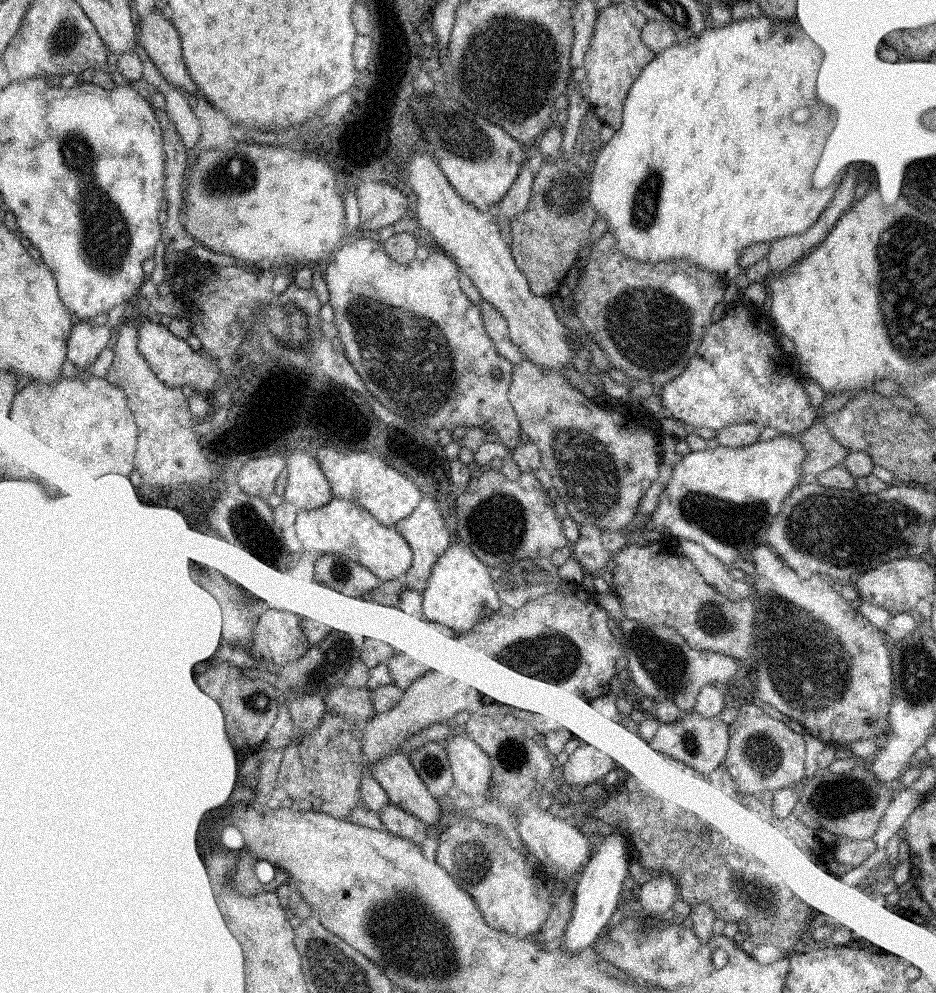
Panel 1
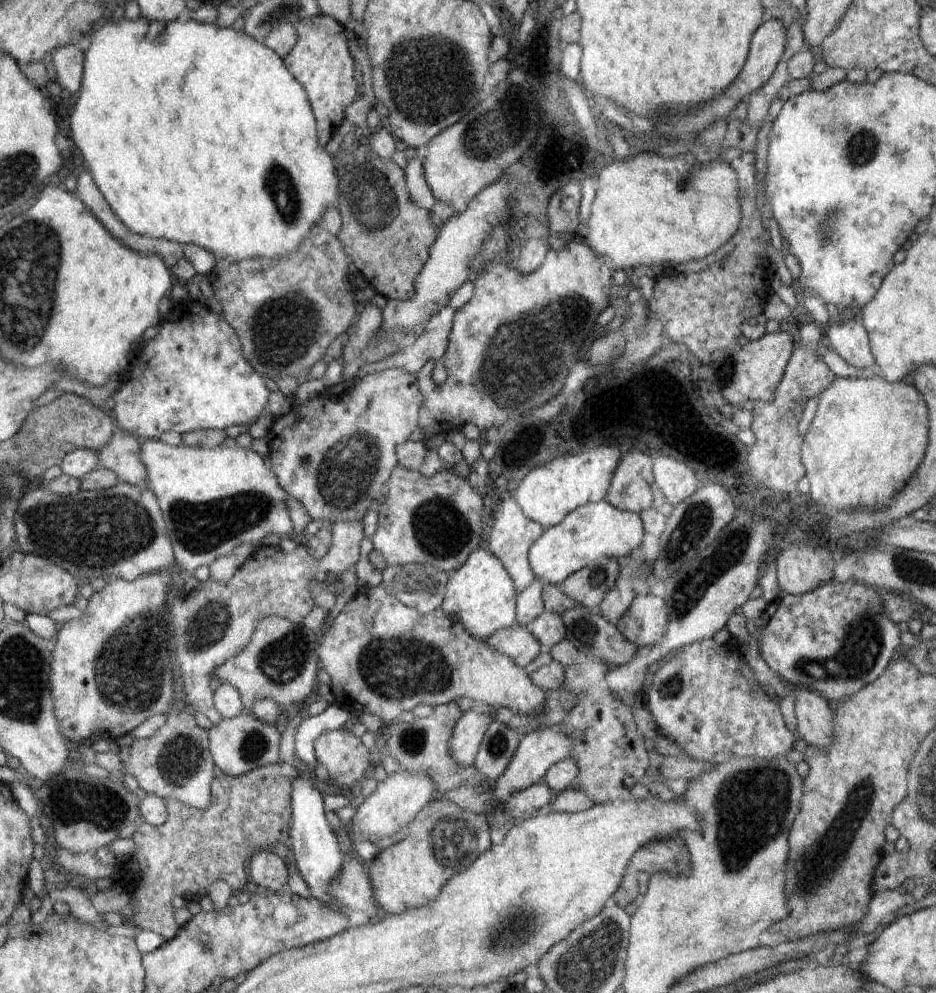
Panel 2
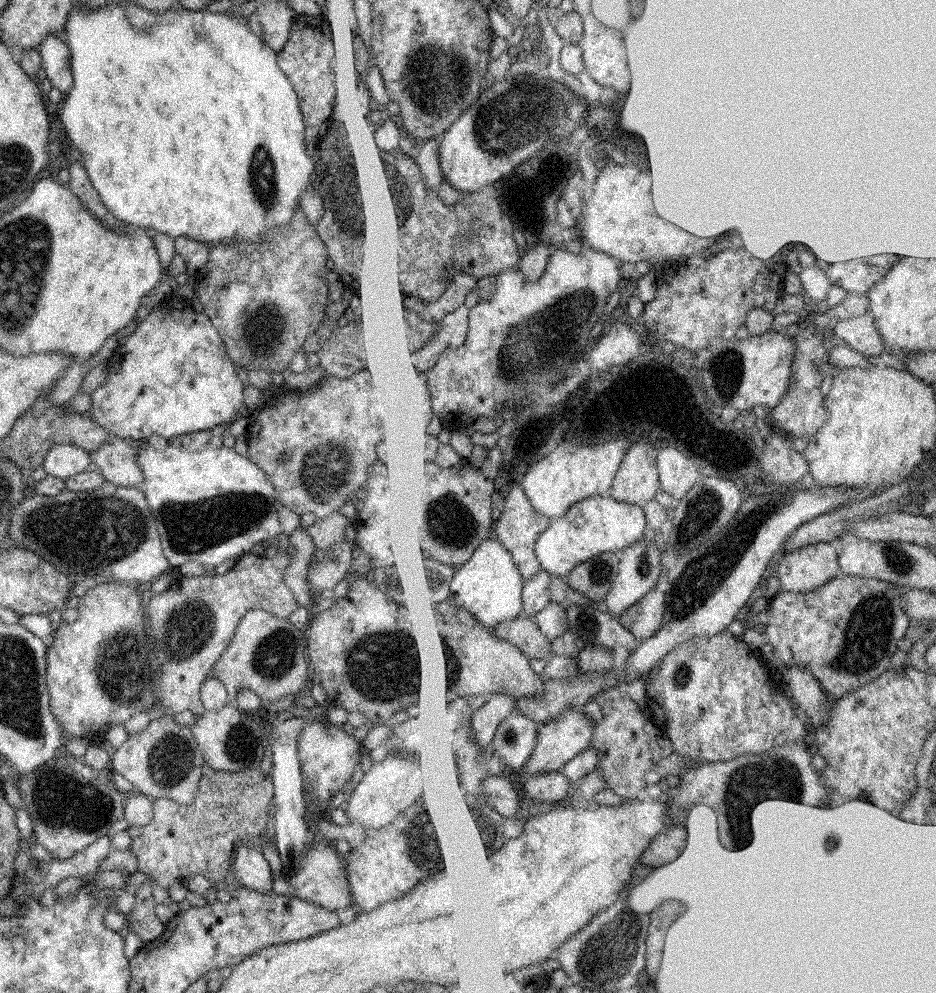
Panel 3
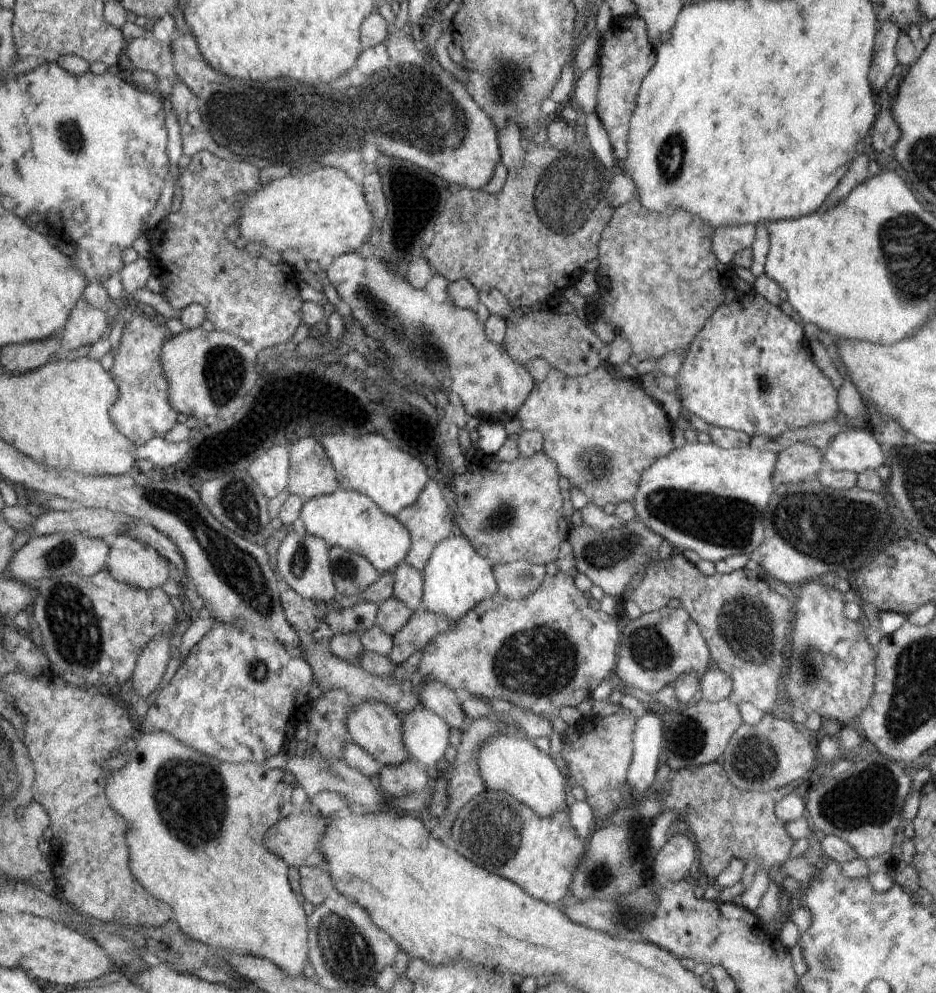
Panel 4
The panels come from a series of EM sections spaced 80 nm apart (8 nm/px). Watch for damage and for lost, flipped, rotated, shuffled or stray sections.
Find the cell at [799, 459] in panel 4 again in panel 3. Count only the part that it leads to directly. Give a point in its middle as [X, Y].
[119, 463]

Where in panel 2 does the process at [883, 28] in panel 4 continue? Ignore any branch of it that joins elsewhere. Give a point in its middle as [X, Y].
[68, 61]

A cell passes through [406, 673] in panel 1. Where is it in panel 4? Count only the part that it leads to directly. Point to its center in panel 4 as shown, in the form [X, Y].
[413, 637]

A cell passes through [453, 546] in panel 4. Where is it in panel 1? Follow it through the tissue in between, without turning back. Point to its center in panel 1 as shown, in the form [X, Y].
[459, 592]

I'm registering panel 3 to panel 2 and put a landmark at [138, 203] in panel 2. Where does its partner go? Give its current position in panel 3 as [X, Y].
[132, 204]

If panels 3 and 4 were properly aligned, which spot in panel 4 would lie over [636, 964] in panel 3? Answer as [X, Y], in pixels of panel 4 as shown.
[319, 967]

